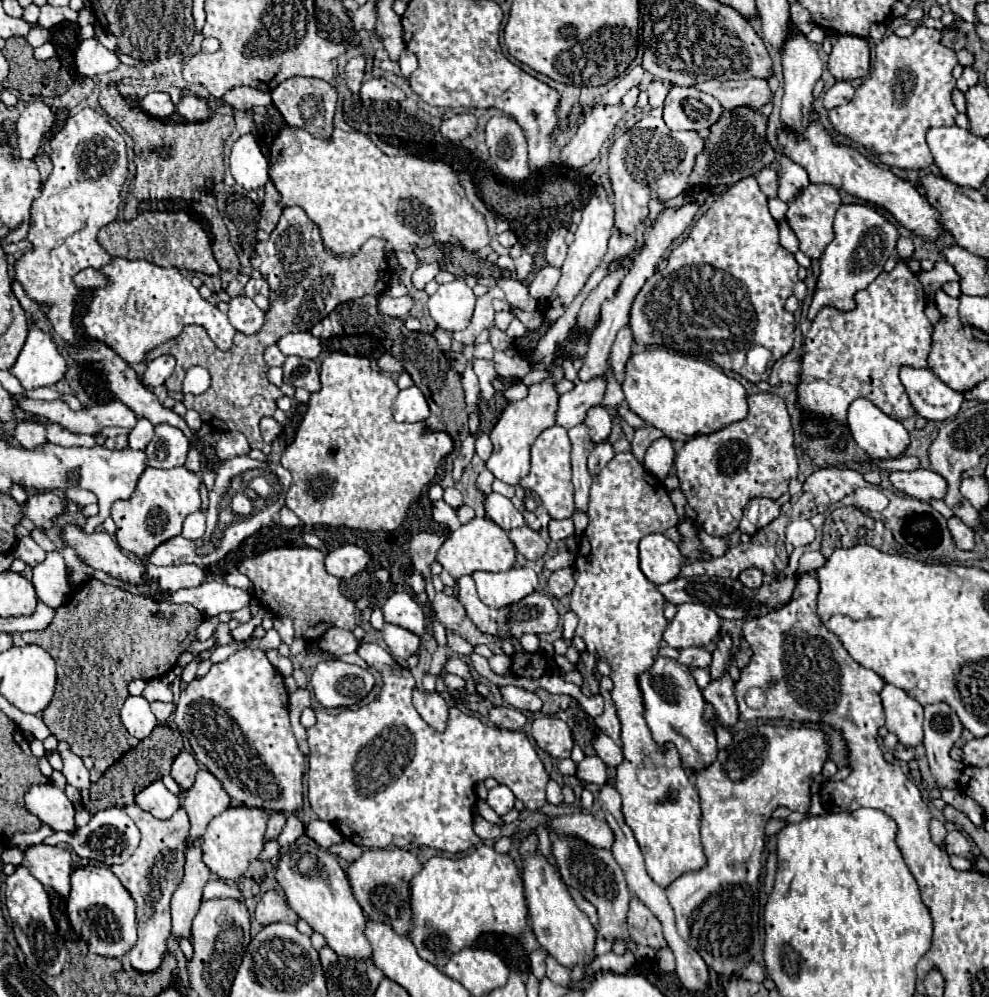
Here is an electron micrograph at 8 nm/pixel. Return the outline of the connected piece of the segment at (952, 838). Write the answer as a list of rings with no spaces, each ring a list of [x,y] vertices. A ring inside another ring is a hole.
[[[953,829],[953,831],[947,833],[945,851],[947,851],[949,855],[959,855],[959,857],[965,857],[965,859],[971,859],[971,857],[973,857],[971,845],[969,845],[967,837],[965,837],[961,831],[957,831],[957,829]]]

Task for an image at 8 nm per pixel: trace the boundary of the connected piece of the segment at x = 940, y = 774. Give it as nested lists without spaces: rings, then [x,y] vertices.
[[[935,703],[925,707],[925,751],[929,759],[931,775],[939,787],[957,789],[963,765],[949,757],[951,747],[959,741],[963,725],[957,713],[947,703]]]

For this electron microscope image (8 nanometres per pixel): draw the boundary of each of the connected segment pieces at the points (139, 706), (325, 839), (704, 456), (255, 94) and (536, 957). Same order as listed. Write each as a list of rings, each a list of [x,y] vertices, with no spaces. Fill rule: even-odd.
[[[127,697],[121,709],[121,721],[125,729],[137,739],[145,739],[157,725],[157,719],[151,713],[145,697]]]
[[[321,819],[309,823],[309,827],[307,827],[305,833],[307,833],[307,837],[311,837],[323,849],[329,849],[335,843],[343,843],[345,841],[345,837],[331,823],[321,821]]]
[[[757,393],[749,399],[749,415],[743,421],[737,421],[717,433],[697,435],[687,441],[675,457],[677,477],[681,481],[681,491],[687,499],[687,505],[697,513],[699,525],[713,537],[725,537],[739,527],[741,513],[745,505],[755,497],[779,499],[789,491],[789,481],[797,477],[797,455],[793,445],[793,427],[785,401],[775,393]]]
[[[237,87],[237,89],[231,89],[223,97],[223,101],[229,103],[233,109],[249,111],[255,105],[269,105],[271,95],[269,95],[269,91],[259,91],[259,89],[253,89],[253,87]]]
[[[539,949],[539,951],[535,951],[535,953],[531,953],[531,973],[541,981],[543,977],[545,977],[545,957],[547,957],[547,953],[543,951],[543,949]]]

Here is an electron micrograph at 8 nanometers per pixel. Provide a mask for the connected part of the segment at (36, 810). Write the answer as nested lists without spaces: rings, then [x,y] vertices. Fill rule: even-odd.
[[[33,785],[25,795],[27,809],[55,831],[75,829],[75,809],[67,795],[55,785]]]

